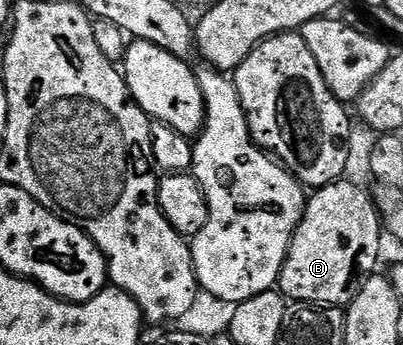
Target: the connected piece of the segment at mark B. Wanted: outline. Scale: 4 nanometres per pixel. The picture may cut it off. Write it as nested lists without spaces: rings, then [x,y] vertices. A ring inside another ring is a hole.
[[[338,180],[330,186],[314,189],[305,203],[305,214],[293,234],[279,279],[280,293],[294,303],[348,307],[354,294],[361,291],[368,278],[378,273],[377,257],[381,254],[383,223],[376,201],[371,194],[360,190],[355,183],[345,181]]]

